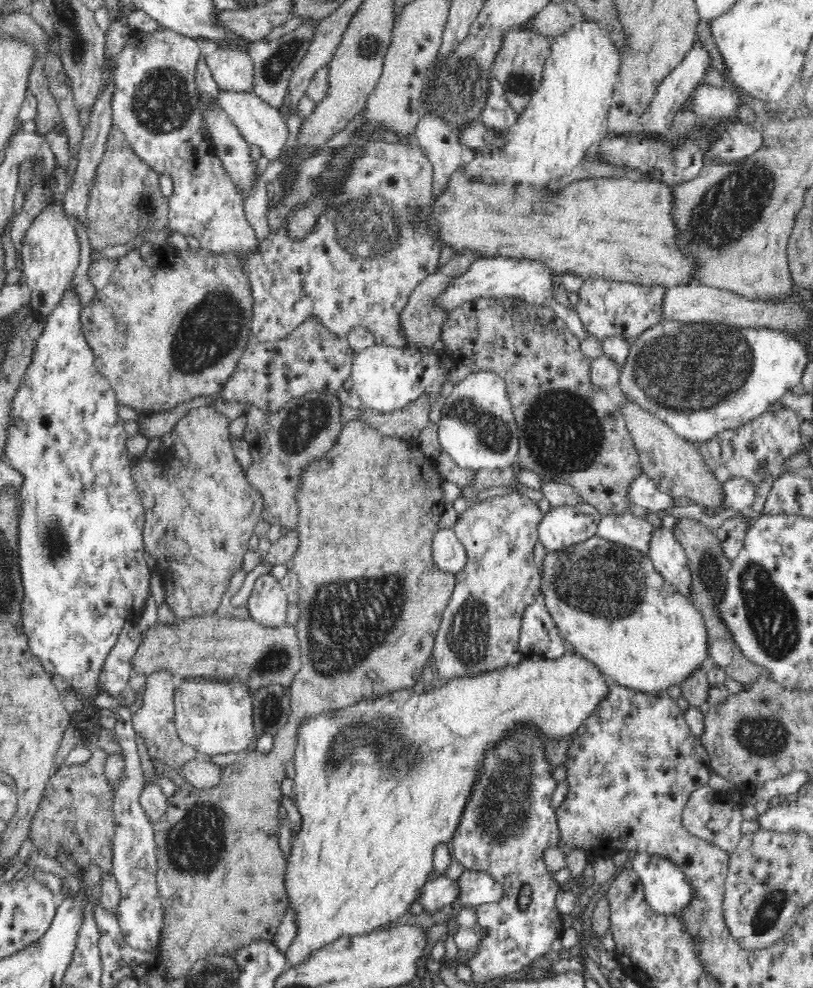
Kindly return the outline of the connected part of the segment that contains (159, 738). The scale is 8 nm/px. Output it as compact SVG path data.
M170 671L151 672L146 679L146 690L142 696L142 704L140 704L137 713L132 715L135 734L144 740L150 761L155 759L161 761L176 772L182 768L182 764L199 756L193 747L180 741L179 734L175 729L173 696L177 682L178 676L174 676Z

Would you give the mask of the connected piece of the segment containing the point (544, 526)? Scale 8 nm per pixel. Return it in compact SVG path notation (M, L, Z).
M586 501L551 507L540 519L539 541L546 551L584 542L597 534L601 515L601 511Z

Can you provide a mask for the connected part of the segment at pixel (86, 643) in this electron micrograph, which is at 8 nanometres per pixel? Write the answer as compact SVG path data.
M70 290L60 302L60 305L46 316L44 330L33 346L31 359L21 378L20 386L12 396L10 411L8 412L7 435L3 446L3 456L12 470L21 474L22 484L17 487L19 510L17 511L17 568L20 571L20 580L23 586L23 595L20 599L20 626L25 636L29 652L36 657L41 667L49 674L58 674L73 690L89 694L91 698L98 696L95 682L98 673L102 670L102 663L108 651L114 646L120 629L128 622L136 621L139 614L150 598L150 570L144 559L145 543L143 542L145 526L145 510L142 506L140 493L136 490L132 478L131 460L133 456L126 447L126 432L122 419L118 416L118 400L111 389L108 379L95 365L93 350L82 334L79 312L80 300L74 290Z

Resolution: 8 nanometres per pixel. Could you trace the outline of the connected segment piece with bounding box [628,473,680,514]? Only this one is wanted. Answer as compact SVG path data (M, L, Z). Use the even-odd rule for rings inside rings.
M645 473L640 474L632 482L628 495L630 495L632 503L642 506L642 508L648 508L651 512L657 512L658 514L666 512L672 506L680 505L678 498L662 492Z

